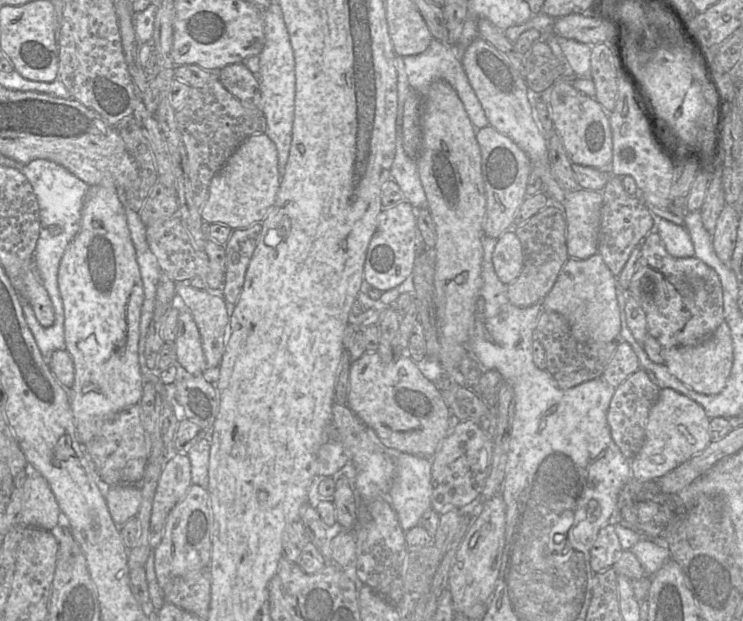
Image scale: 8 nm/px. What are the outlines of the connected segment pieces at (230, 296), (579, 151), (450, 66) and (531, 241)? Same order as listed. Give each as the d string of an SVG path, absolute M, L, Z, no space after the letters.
M254 223L247 228L235 229L224 245L226 272L222 296L230 305L235 305L239 299L245 274L255 251L261 229L261 223Z
M558 80L551 89L549 104L554 130L572 162L582 166L609 171L613 155L609 113L593 97L576 90L571 80Z
M432 39L430 45L424 52L417 55L403 57L403 61L409 84L413 91L419 94L425 94L429 86L434 81L444 80L448 82L457 92L472 125L476 129L480 129L489 125L489 121L485 115L483 107L469 83L461 64L461 59L457 55L454 46L447 45L447 43L442 43L437 39Z
M548 206L521 226L515 227L514 232L523 249L523 269L520 275L507 286L507 296L514 306L526 308L543 301L569 259L564 212L556 207Z

